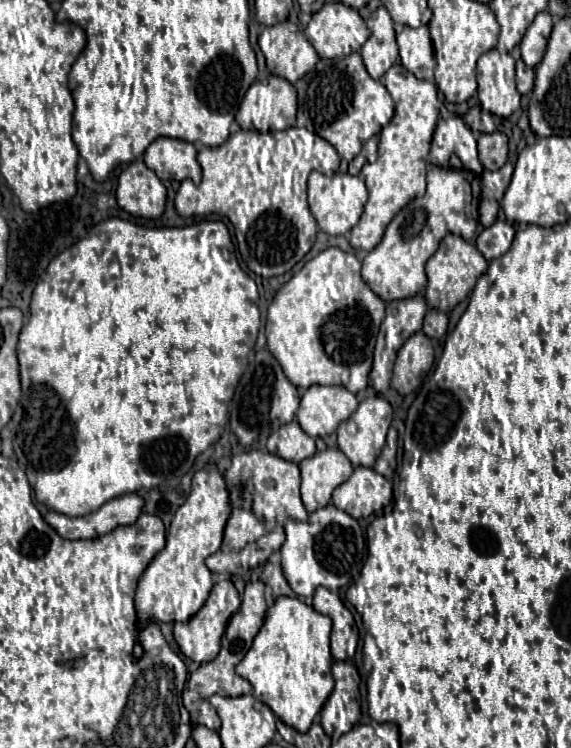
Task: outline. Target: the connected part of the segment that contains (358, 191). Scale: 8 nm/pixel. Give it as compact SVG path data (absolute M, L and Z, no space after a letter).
M311 172L309 184L307 184L307 194L309 194L311 214L315 216L319 228L329 236L347 234L359 222L359 216L367 202L367 190L365 190L363 178L351 176L351 174L339 174L339 172L333 176L325 176L321 172Z

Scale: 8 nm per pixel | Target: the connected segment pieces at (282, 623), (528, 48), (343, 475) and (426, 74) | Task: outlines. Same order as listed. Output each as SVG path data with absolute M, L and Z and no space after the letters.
M279 596L275 604L267 608L265 622L241 664L237 664L237 674L251 682L253 694L257 700L267 704L277 718L285 724L293 726L299 732L307 732L317 712L323 708L325 700L333 690L333 676L331 676L331 652L329 652L329 632L331 632L331 618L323 616L313 610L313 606L301 602L295 596Z
M541 12L535 16L533 24L527 28L527 34L523 36L519 50L521 50L521 58L527 66L535 68L541 62L541 56L545 54L547 48L547 40L549 34L553 30L553 18L547 12Z
M327 448L299 464L301 470L301 500L307 512L323 508L331 502L331 492L343 484L353 466L339 448Z
M403 26L397 32L401 64L421 80L431 80L435 70L435 54L427 26L409 28Z

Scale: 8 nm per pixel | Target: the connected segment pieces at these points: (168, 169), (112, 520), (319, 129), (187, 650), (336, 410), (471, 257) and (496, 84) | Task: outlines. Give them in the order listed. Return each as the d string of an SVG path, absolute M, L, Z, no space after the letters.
M157 138L145 150L145 164L157 172L161 180L193 180L195 184L201 182L201 166L197 162L197 150L191 142L175 140L175 138Z
M125 494L105 502L99 510L85 516L65 516L59 512L47 512L45 522L57 530L61 538L81 540L97 538L111 532L115 526L133 524L143 510L143 498L137 494Z
M355 52L341 60L319 60L315 68L295 84L297 88L297 126L327 140L341 158L353 160L363 144L381 132L393 118L393 100L379 80L373 80L361 56Z
M221 580L213 586L209 598L205 600L203 608L193 616L189 618L189 622L183 622L183 624L175 624L173 626L173 636L181 648L181 652L185 654L187 658L194 660L195 662L211 662L217 654L219 654L219 646L221 646L221 636L225 632L225 626L231 618L231 614L239 608L241 600L239 600L239 592L235 590L233 582L231 580Z
M311 386L301 396L297 422L309 436L325 438L355 412L357 404L355 394L341 386Z
M447 234L441 240L441 246L437 248L437 252L427 260L425 272L427 272L427 280L429 280L427 290L425 290L427 306L449 314L449 310L453 310L461 300L467 298L467 294L473 290L477 278L487 272L487 260L481 256L481 252L471 242L465 242L461 236Z
M497 48L485 52L477 62L477 82L481 110L507 118L519 108L521 94L515 88L515 58L511 54L501 54Z

